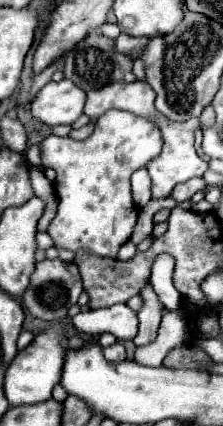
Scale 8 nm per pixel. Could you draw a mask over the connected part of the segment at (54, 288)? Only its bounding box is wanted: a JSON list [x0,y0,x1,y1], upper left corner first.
[22,258,82,322]

